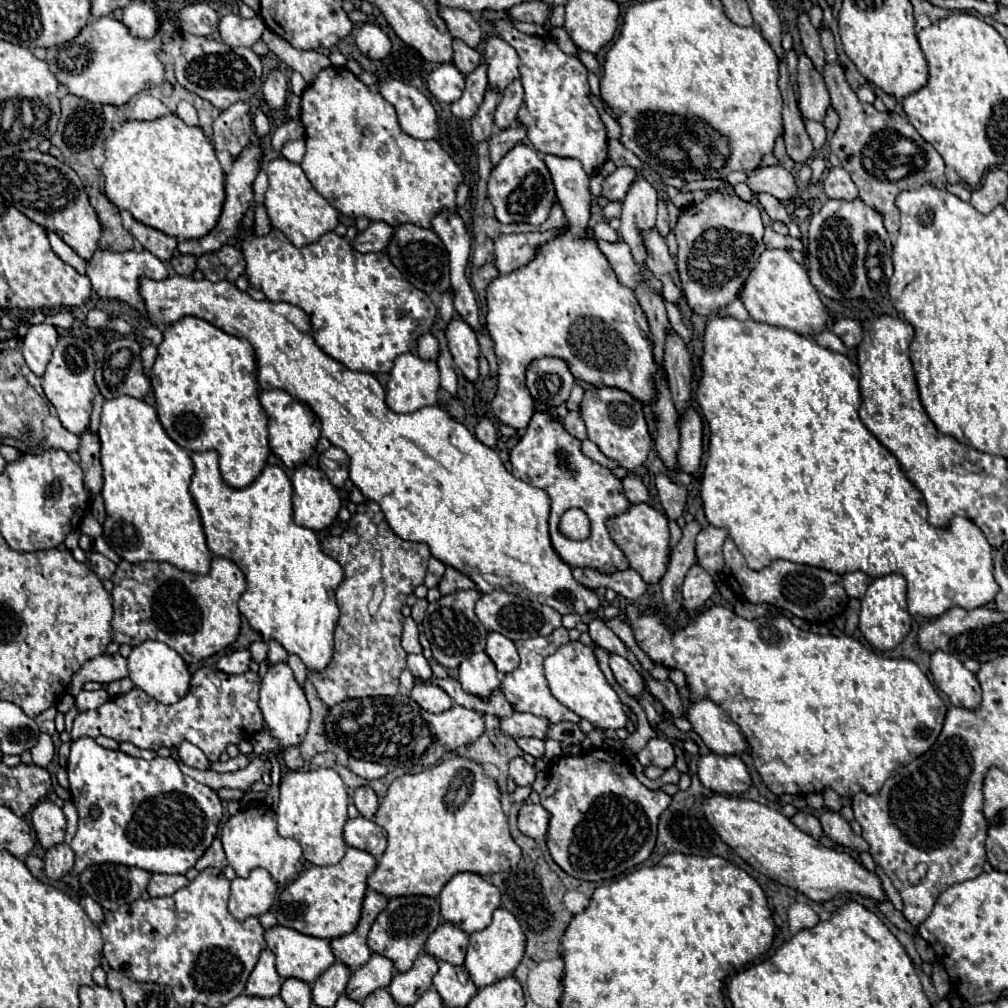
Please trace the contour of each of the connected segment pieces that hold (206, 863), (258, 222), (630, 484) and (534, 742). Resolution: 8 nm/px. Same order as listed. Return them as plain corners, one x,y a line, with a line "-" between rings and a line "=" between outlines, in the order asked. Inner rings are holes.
215,837
211,847
205,851
205,855
195,865
197,871
203,871
207,867
215,867
215,869
225,869
227,867
227,857
225,857
225,851
223,851
223,845
221,845
219,837
=
255,207
255,235
269,235
271,223
265,213
265,207
=
627,475
623,479
623,489
625,489
625,495
631,503
647,503
647,489
643,485
643,481
635,475
=
527,737
527,739
515,739
515,743
525,751
525,753
529,753
529,755
533,755
535,759
539,759
539,757
543,757
543,751
545,751
545,747
543,747
543,741
541,739
535,739
535,737

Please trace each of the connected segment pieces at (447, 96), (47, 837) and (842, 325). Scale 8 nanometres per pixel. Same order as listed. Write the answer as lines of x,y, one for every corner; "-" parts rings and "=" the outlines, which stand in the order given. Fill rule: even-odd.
443,63
429,73
427,85
439,103
455,103
465,89
465,75
451,63
=
51,801
39,803
31,813
31,823
35,827
37,839
43,845
43,849
53,847
55,843
63,843
65,815
55,803
51,803
=
839,319
831,325
831,331
845,343
845,347
853,349
861,343
861,337
863,337
863,331
861,331
861,325
859,321
855,319

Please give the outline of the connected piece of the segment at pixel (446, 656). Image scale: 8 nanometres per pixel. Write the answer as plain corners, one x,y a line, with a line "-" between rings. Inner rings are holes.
457,591
453,595
441,597
435,605
429,605
429,609
425,613
423,629
425,629
425,635
431,643
433,657
437,663
441,663
447,669
457,669
463,659
485,649
487,631
479,623
477,615
473,611
475,601
479,597
481,597
481,593
477,593
477,591

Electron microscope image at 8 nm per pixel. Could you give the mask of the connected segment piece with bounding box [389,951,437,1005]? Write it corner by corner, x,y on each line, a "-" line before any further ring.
421,953
409,971
397,973
389,985
389,993
399,1005
413,1005
429,987
437,971
437,959
431,953

